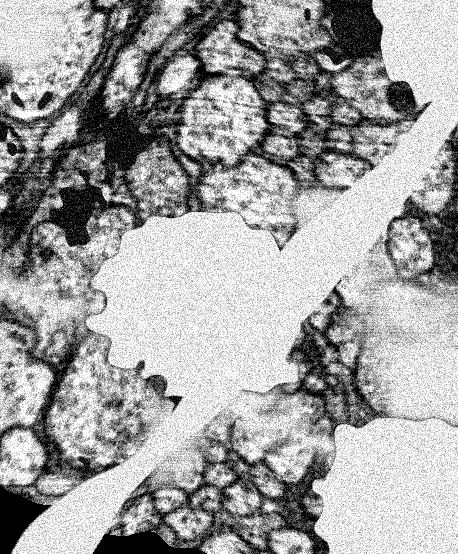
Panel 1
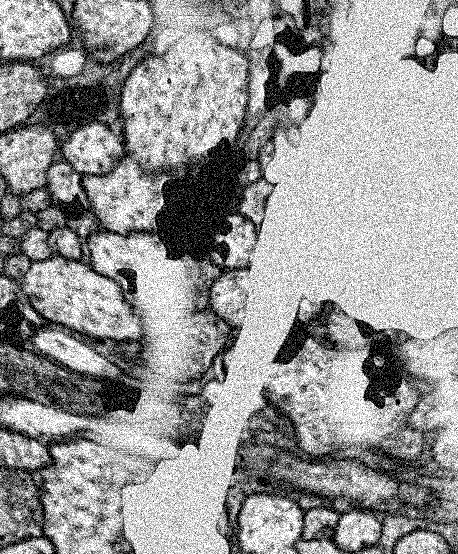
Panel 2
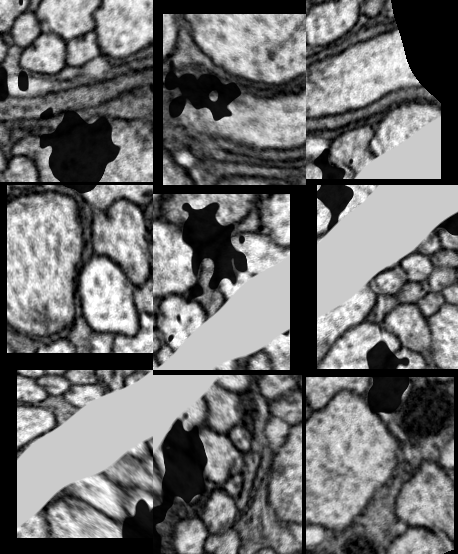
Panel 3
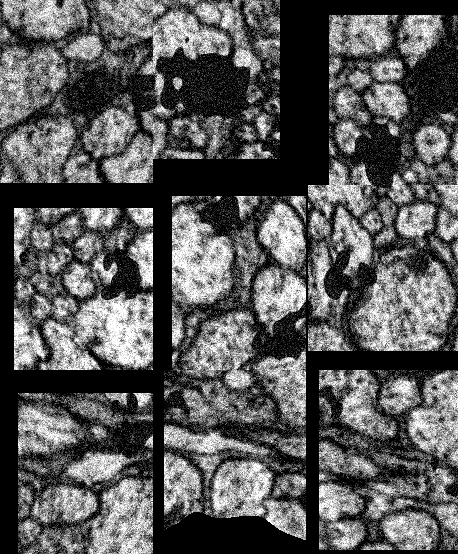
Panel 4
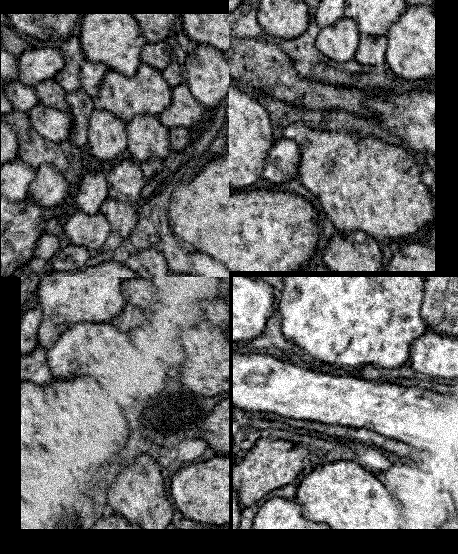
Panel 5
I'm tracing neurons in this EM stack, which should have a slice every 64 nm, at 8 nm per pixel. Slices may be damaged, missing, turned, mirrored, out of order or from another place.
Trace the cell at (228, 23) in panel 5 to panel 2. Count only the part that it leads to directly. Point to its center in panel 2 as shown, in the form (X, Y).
(241, 296)

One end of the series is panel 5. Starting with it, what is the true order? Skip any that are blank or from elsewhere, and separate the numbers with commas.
5, 3, 1, 4, 2

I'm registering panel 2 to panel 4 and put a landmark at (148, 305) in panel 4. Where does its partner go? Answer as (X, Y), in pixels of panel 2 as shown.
(103, 287)

